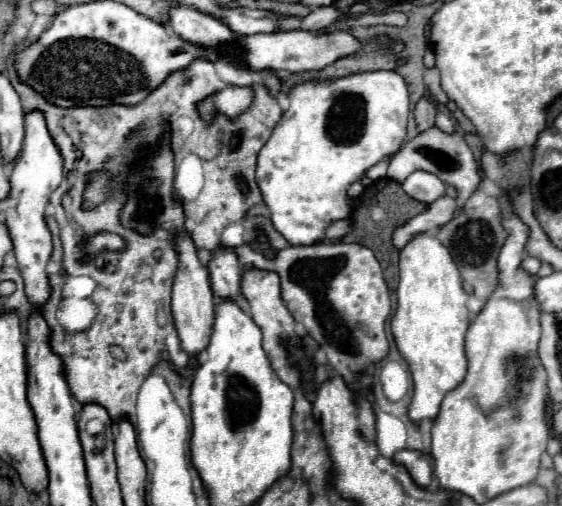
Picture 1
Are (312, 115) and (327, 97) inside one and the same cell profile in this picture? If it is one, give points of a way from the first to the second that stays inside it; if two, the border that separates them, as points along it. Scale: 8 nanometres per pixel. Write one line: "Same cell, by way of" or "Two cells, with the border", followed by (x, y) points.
Same cell, by way of (317, 101)

